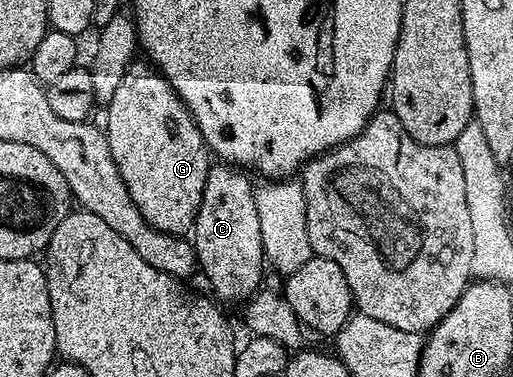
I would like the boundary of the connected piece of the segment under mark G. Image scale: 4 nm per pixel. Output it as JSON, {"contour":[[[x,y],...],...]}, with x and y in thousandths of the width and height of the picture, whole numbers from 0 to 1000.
{"contour":[[[259,162],[250,175],[230,236],[222,236],[222,257],[207,276],[214,416],[222,416],[222,438],[230,438],[238,480],[246,480],[269,565],[277,565],[300,607],[365,626],[394,544],[409,403],[347,247],[294,164],[279,164]]]}

